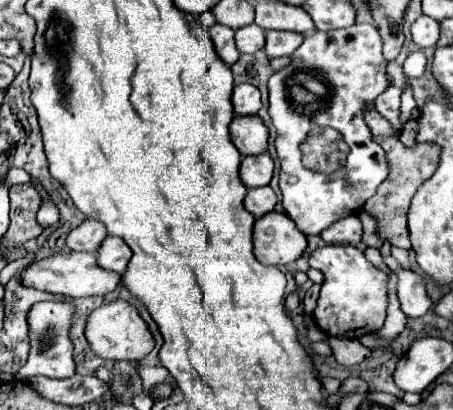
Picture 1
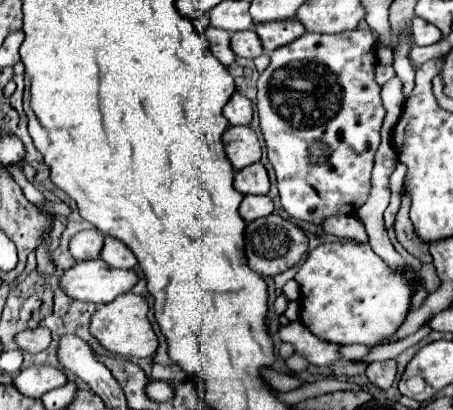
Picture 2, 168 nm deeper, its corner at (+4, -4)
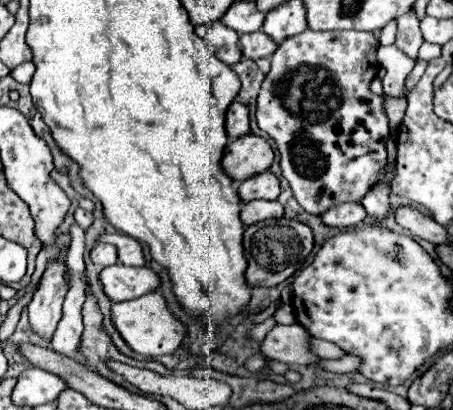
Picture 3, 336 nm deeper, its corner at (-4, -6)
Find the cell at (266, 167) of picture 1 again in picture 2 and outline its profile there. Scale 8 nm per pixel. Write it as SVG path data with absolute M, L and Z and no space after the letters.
M254 163L236 171L234 189L244 195L266 195L270 189L270 179L262 163Z

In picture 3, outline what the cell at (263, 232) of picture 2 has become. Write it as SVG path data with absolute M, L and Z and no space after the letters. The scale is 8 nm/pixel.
M274 219L274 221L260 221L256 225L246 227L244 233L244 255L248 259L246 281L252 287L276 287L288 277L292 277L308 259L310 251L314 249L314 235L312 229L296 219Z

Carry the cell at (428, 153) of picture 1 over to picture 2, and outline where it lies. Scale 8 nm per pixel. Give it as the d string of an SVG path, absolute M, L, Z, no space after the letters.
M402 193L402 207L396 215L394 229L396 229L396 235L398 235L400 243L406 247L406 251L416 255L422 263L432 263L432 255L428 251L428 245L424 241L420 241L420 237L416 235L416 231L412 227L410 217L408 217L408 197L404 197L404 193Z

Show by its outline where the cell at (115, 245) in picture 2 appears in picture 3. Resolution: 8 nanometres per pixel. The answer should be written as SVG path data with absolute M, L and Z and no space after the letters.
M104 233L100 237L104 243L112 243L118 249L118 261L124 265L144 265L144 253L136 239L124 235L124 233Z

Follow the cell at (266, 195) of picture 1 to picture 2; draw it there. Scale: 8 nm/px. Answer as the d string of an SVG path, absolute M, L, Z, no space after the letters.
M246 195L240 203L240 217L250 223L258 217L266 217L274 211L274 203L268 195Z

